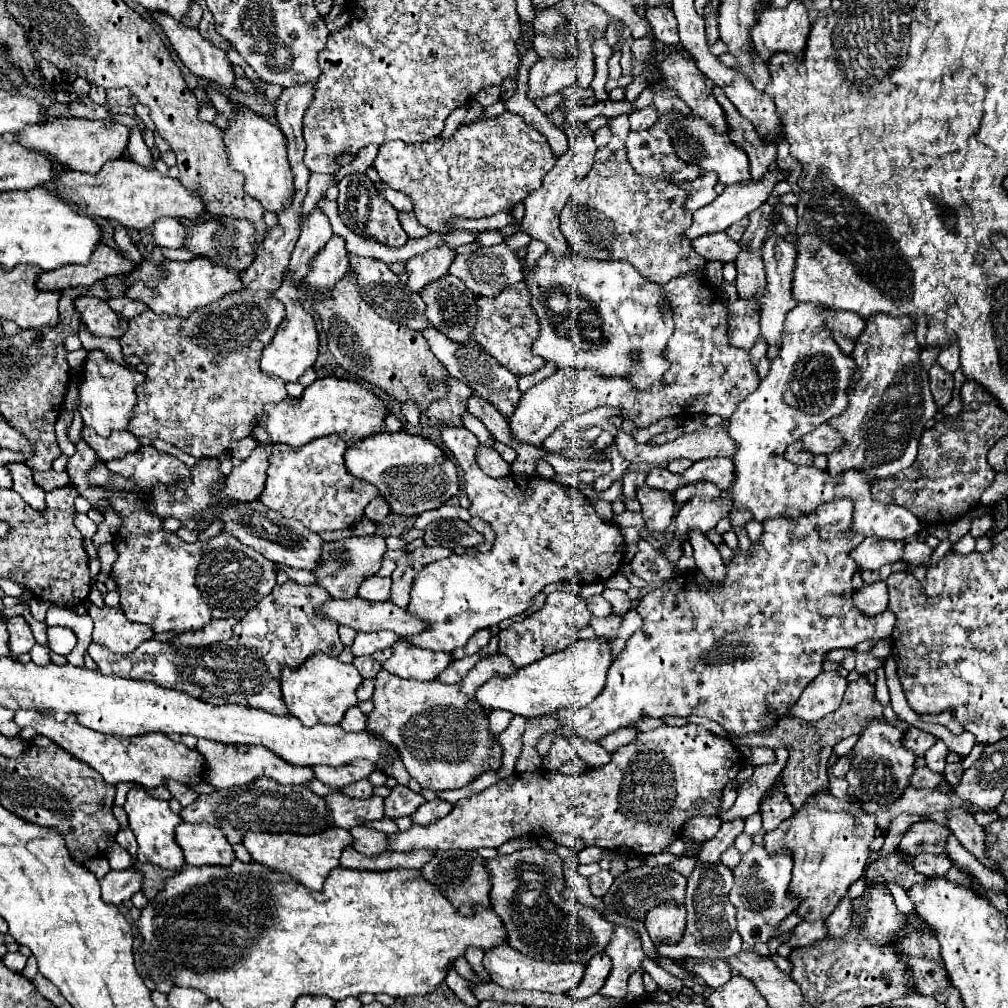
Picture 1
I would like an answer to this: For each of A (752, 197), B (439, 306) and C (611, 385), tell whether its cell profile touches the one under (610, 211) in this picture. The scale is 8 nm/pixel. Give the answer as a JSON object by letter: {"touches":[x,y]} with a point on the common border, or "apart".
{"A":{"touches":[686,229]},"B":"apart","C":{"touches":[685,274]}}

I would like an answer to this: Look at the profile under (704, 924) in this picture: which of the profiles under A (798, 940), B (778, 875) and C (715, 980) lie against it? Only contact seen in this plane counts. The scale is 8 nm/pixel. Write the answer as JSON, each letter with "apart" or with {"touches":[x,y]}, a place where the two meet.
{"A":"apart","B":{"touches":[734,906]},"C":{"touches":[701,958]}}

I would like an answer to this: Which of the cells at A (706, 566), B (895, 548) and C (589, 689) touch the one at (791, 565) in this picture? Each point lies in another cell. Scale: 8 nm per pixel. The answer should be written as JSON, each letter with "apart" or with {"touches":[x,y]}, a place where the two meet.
{"A":{"touches":[714,583]},"B":{"touches":[852,557]},"C":{"touches":[592,699]}}

